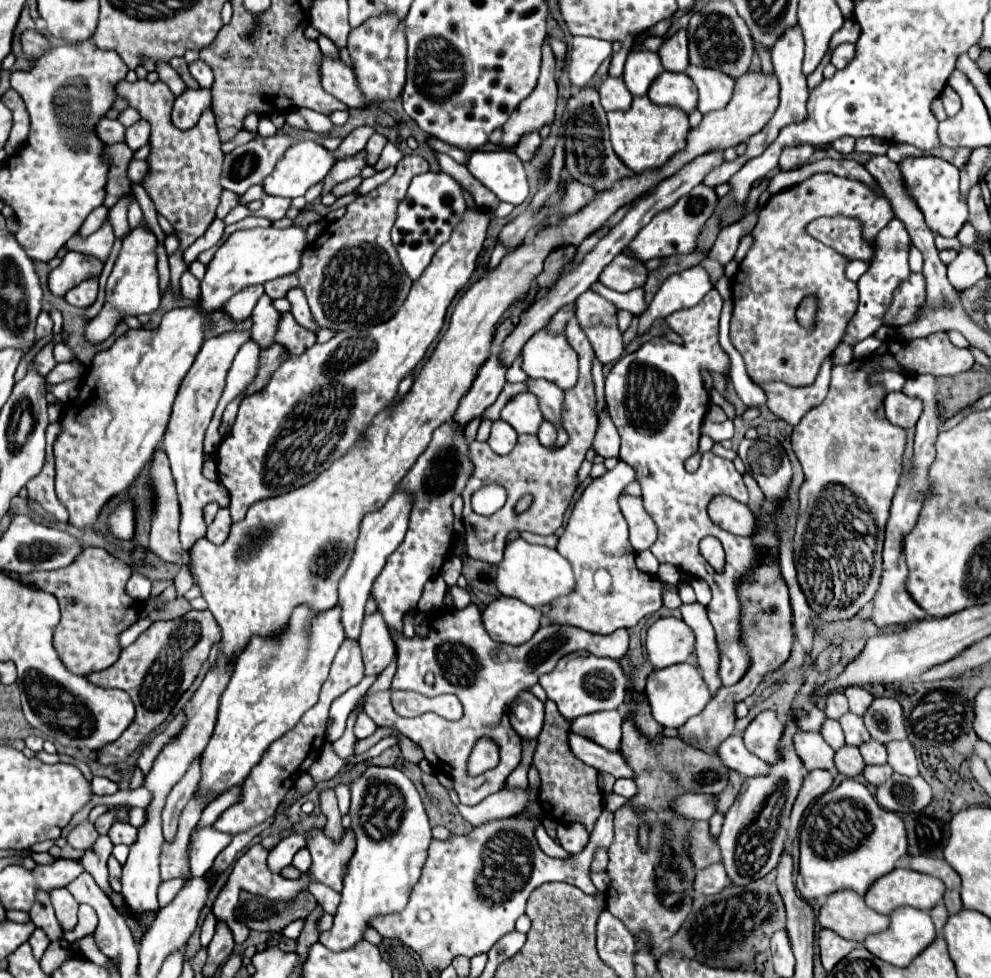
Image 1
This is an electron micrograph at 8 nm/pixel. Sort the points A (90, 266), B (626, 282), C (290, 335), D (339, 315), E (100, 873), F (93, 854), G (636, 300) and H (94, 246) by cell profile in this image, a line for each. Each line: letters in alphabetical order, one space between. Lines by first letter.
A
B
C
D
E F
G
H

